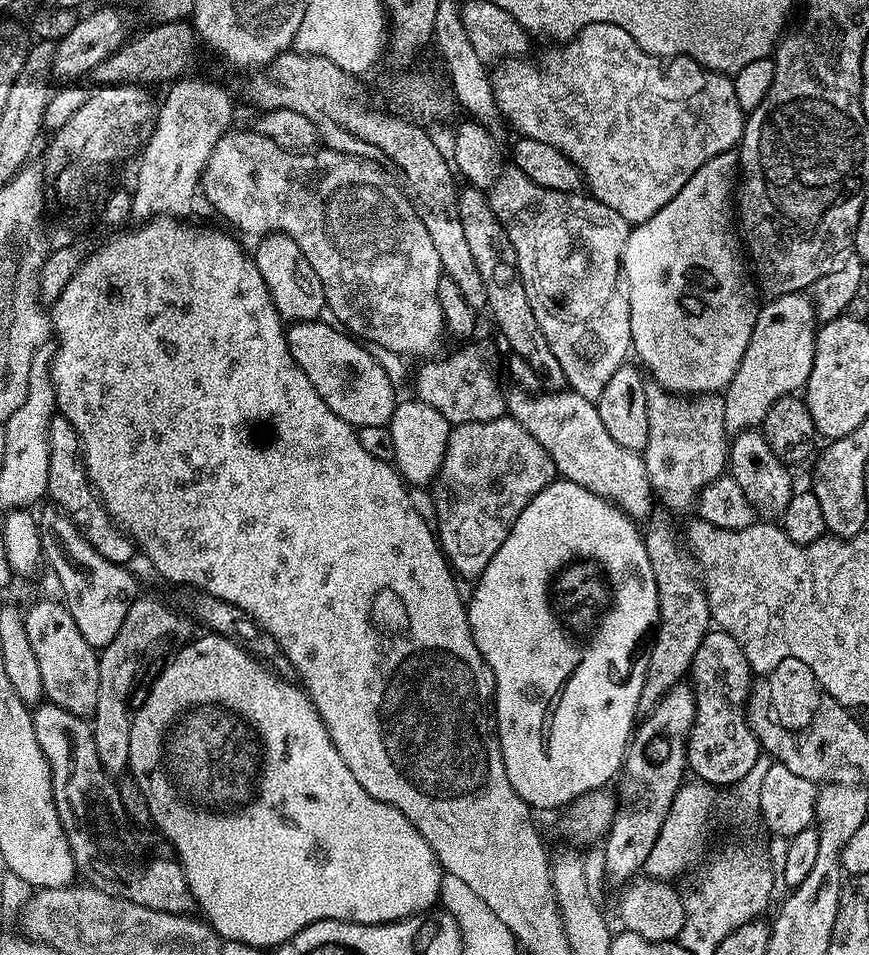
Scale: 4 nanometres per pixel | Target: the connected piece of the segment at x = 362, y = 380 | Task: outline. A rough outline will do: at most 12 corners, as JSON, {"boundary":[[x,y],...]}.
{"boundary":[[323,319],[287,329],[310,386],[357,430],[398,395],[359,339]]}

